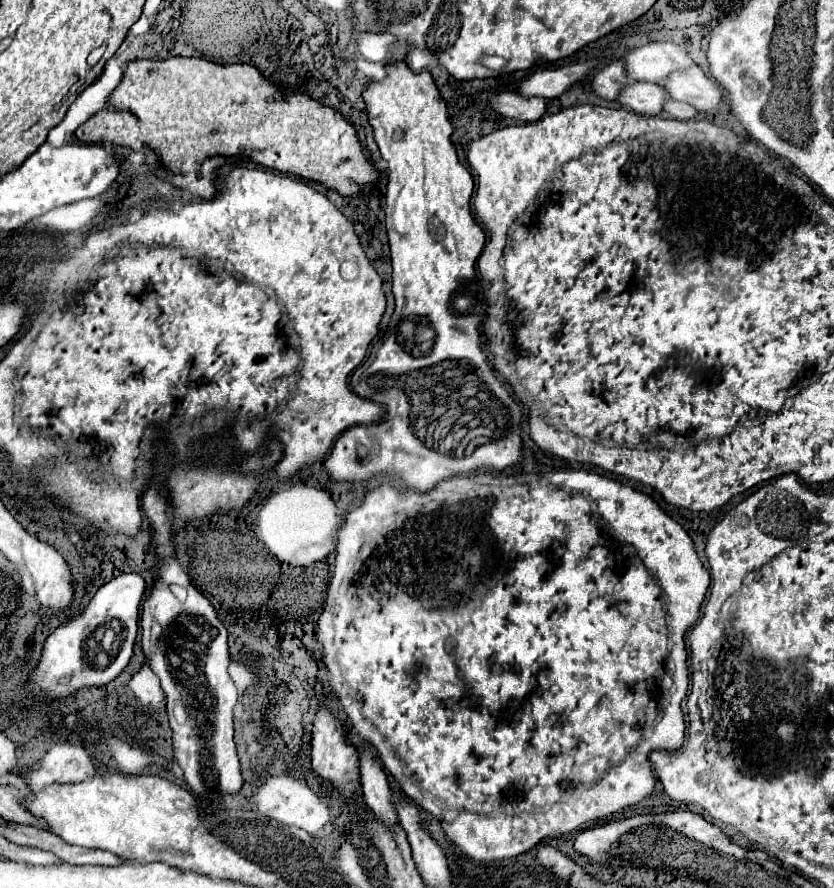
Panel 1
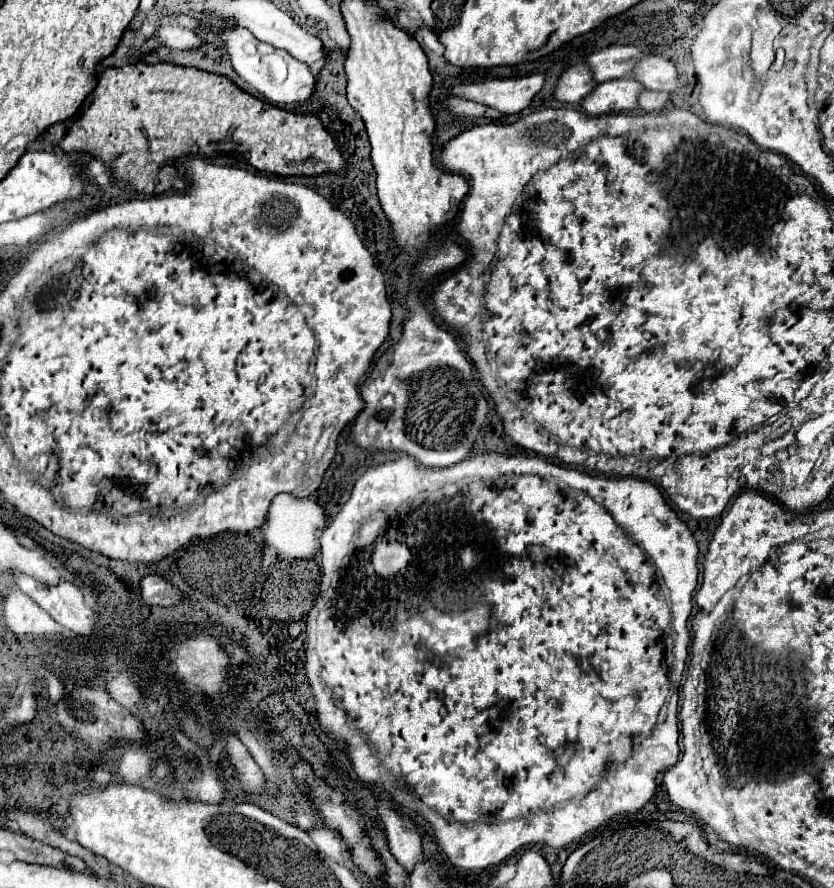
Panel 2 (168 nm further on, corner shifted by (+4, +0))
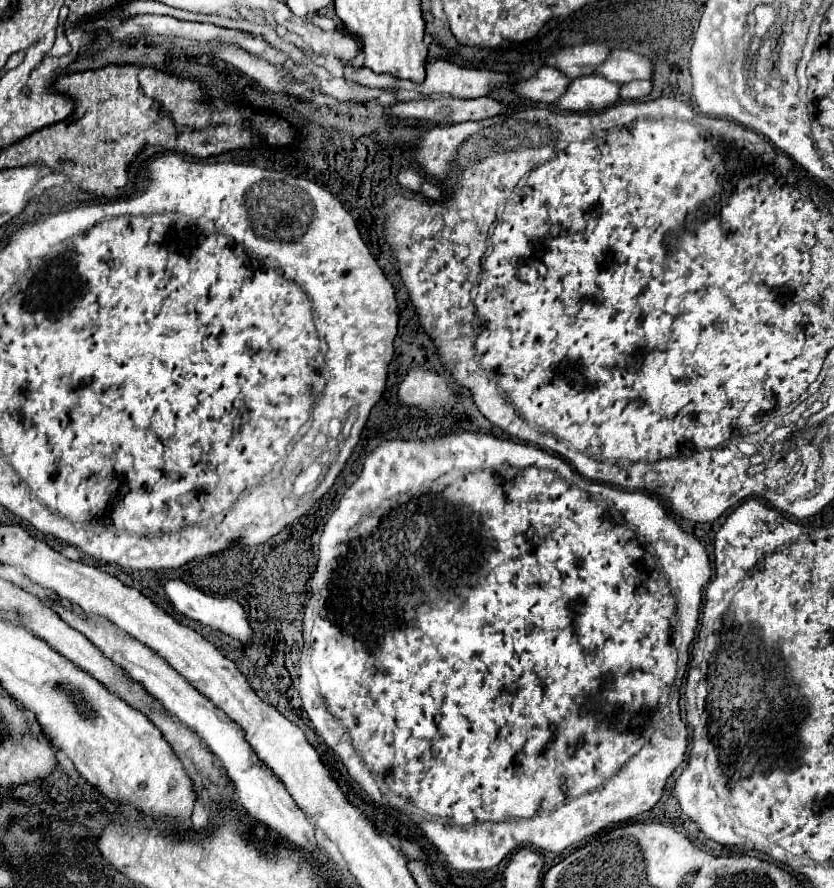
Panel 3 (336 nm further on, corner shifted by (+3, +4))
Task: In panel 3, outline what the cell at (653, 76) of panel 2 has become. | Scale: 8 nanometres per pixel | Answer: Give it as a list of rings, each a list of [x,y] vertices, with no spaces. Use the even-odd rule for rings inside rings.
[[[613,50],[613,56],[609,56],[601,68],[597,68],[601,76],[617,84],[627,84],[631,80],[653,80],[653,70],[653,60],[633,50]]]

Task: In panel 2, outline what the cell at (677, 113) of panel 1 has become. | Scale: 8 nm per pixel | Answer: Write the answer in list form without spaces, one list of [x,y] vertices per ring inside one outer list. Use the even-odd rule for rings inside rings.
[[[642,90],[638,96],[638,104],[646,112],[660,112],[666,108],[668,92],[656,92],[656,90]]]

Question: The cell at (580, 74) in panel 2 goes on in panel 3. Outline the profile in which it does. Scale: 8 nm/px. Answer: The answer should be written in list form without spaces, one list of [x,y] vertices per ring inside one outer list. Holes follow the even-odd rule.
[[[541,66],[535,78],[515,84],[515,86],[511,86],[511,90],[515,90],[517,94],[521,94],[529,100],[549,104],[549,102],[559,100],[565,94],[569,84],[571,84],[571,78],[567,78],[561,70],[551,68],[551,66]]]

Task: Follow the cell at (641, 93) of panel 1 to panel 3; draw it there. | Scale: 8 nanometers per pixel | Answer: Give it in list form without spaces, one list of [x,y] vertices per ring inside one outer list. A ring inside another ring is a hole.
[[[599,74],[575,78],[569,84],[569,92],[557,100],[561,110],[575,110],[575,112],[599,112],[619,102],[621,84],[615,84]]]

